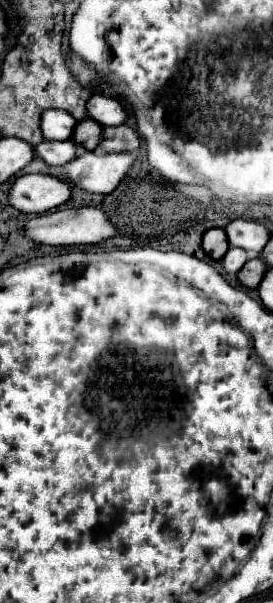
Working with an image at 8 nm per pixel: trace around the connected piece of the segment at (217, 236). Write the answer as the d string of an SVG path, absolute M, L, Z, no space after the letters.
M210 229L204 233L204 241L202 241L202 249L212 257L212 259L222 259L224 253L228 251L228 237L224 233L224 229Z

